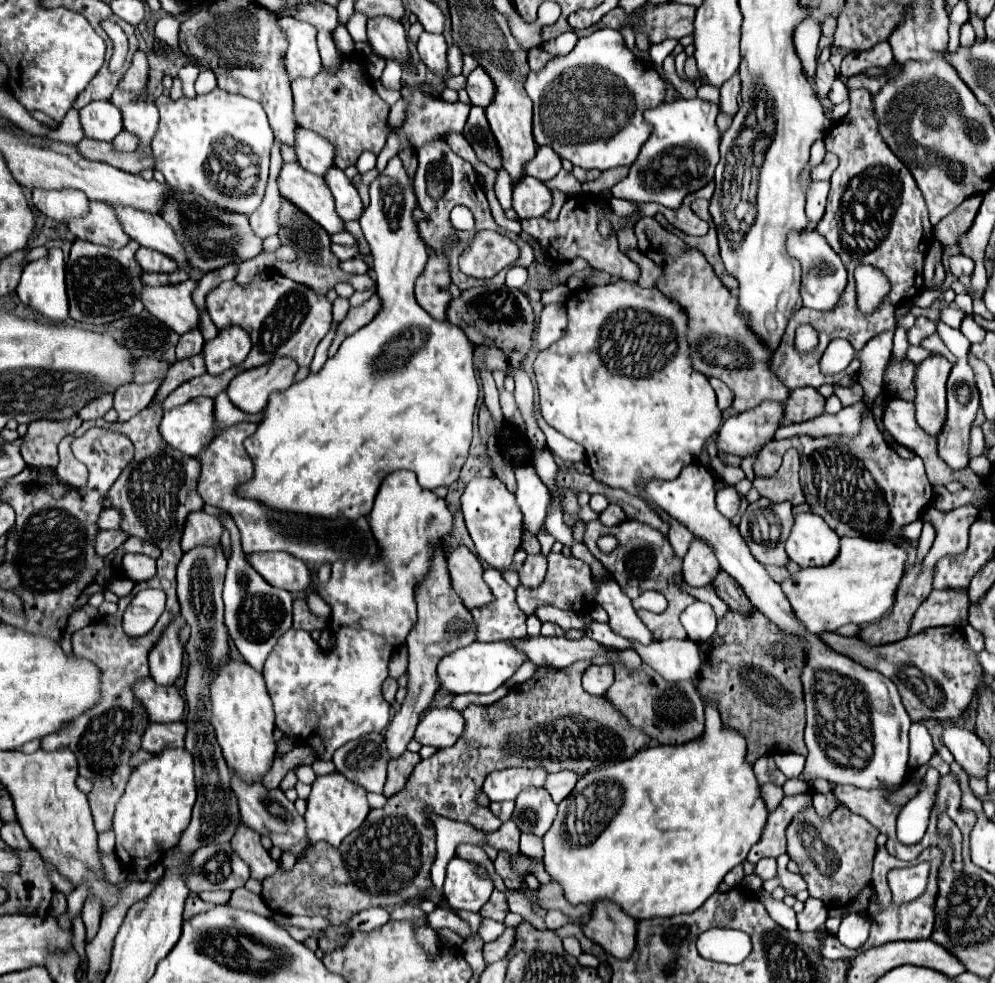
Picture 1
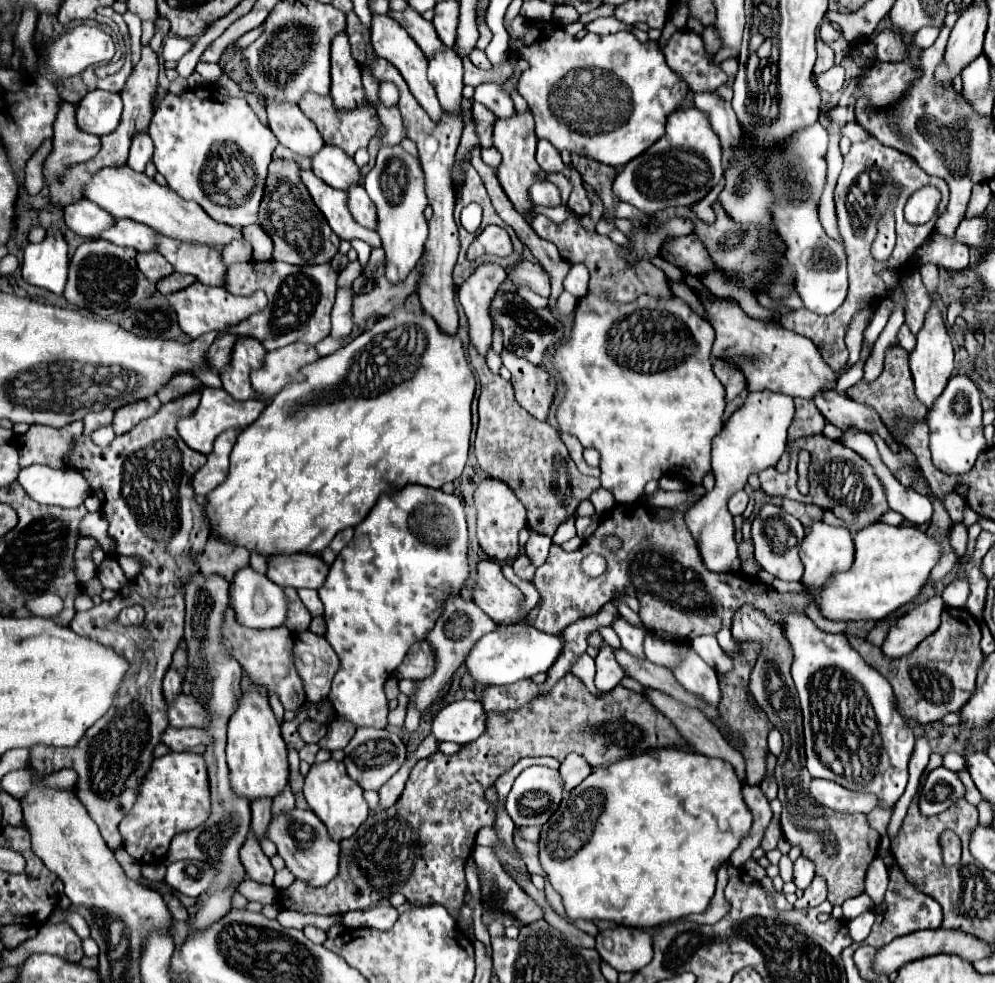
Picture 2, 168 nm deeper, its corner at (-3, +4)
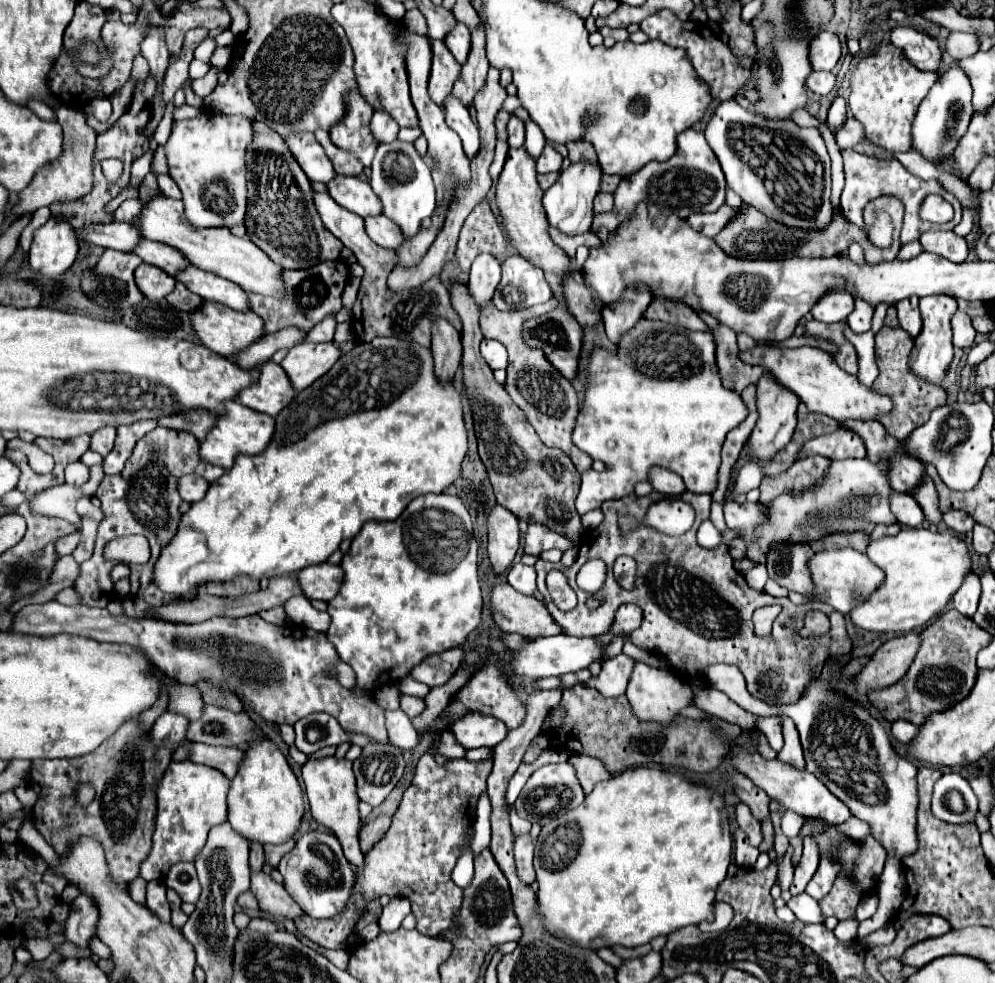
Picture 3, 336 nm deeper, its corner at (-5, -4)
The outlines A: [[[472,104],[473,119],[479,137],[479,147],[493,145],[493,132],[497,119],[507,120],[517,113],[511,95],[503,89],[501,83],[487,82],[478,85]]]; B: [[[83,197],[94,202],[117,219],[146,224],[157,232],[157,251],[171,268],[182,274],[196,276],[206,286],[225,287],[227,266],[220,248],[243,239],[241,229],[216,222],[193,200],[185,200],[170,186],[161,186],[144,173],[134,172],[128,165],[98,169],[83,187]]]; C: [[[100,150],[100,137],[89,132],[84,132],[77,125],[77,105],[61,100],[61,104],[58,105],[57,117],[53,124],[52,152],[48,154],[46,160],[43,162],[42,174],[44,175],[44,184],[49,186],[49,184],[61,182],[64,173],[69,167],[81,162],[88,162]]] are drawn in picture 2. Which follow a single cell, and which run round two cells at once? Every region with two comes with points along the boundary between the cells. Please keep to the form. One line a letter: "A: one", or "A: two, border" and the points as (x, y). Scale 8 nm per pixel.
A: two, border (475, 101), (483, 103), (497, 118)
B: two, border (158, 234), (161, 233), (188, 243), (205, 244), (219, 248)
C: one

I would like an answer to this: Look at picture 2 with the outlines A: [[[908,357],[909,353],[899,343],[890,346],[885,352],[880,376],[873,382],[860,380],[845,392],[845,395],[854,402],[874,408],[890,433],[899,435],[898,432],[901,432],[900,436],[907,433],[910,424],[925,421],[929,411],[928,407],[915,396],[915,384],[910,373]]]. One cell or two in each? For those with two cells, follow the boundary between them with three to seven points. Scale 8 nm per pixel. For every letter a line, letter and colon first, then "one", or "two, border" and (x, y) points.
A: one

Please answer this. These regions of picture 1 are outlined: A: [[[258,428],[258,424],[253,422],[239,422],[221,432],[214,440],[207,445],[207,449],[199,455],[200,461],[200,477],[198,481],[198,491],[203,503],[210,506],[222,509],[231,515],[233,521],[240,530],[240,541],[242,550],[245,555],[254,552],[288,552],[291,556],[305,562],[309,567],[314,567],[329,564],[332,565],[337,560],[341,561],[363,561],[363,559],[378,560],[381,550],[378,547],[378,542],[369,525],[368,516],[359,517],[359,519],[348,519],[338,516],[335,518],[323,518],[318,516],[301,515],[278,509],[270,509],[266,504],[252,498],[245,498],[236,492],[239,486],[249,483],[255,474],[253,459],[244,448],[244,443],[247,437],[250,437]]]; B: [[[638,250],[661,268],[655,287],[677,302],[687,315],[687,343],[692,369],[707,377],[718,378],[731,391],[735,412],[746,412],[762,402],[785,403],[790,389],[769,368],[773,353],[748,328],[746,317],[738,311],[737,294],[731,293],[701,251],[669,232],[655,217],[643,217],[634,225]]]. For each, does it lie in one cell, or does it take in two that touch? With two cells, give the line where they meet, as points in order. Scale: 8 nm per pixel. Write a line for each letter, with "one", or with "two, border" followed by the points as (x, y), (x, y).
A: one
B: one

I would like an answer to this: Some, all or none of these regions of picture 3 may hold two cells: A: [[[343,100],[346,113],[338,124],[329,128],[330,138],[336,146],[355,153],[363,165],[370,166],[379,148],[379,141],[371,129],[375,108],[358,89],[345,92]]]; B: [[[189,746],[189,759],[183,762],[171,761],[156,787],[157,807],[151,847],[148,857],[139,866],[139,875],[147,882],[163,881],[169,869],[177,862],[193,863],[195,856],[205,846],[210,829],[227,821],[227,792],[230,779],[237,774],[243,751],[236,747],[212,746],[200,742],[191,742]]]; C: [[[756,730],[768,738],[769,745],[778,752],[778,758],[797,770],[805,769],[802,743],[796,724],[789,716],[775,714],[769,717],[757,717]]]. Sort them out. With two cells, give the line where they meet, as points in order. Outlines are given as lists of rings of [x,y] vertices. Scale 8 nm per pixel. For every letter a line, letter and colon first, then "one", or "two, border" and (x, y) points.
A: one
B: two, border (189, 759), (196, 763), (215, 767), (229, 779)
C: two, border (778, 714), (777, 718), (780, 722), (782, 734), (782, 746), (779, 752)

